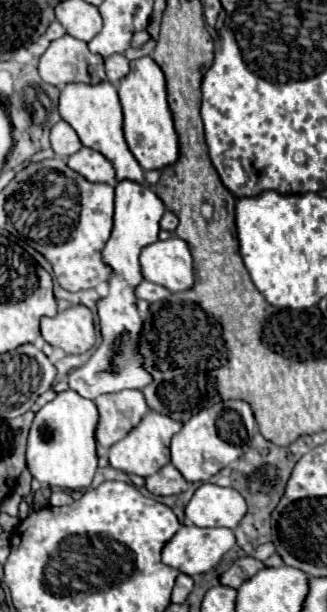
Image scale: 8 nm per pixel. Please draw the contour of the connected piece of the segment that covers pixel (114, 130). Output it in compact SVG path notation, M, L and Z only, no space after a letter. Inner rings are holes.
M104 82L98 86L66 84L60 94L60 116L64 122L68 122L76 130L76 134L84 146L100 152L104 158L108 158L112 162L112 166L116 170L116 182L122 182L122 180L130 180L130 182L138 182L138 184L146 182L144 170L140 168L138 160L134 158L134 154L130 152L130 148L124 140L122 108L120 108L118 94L110 82Z

